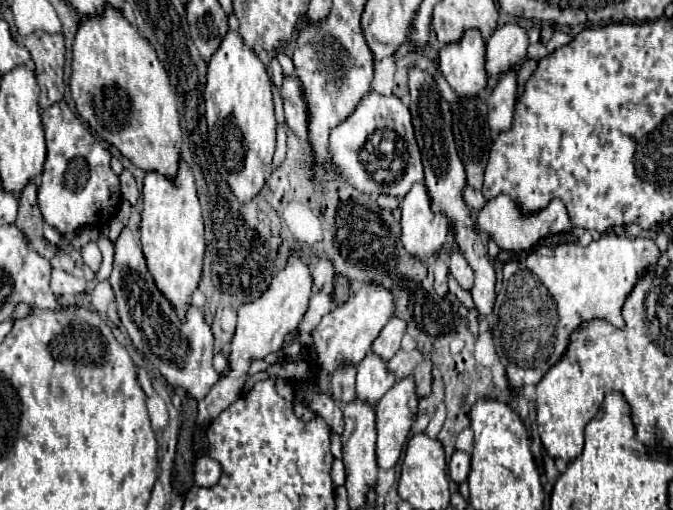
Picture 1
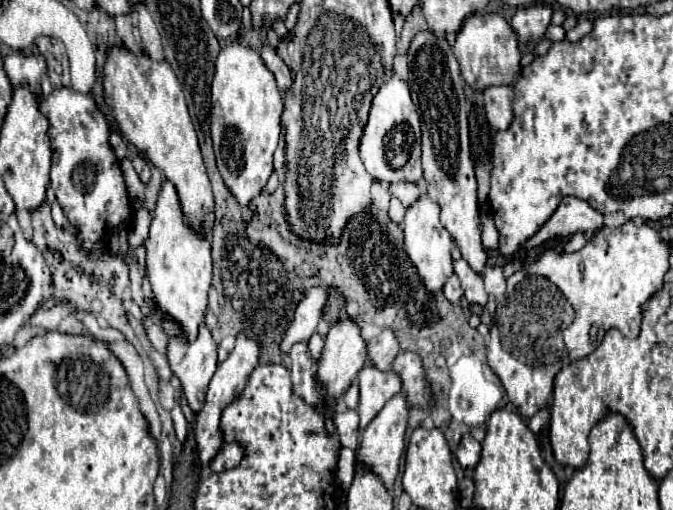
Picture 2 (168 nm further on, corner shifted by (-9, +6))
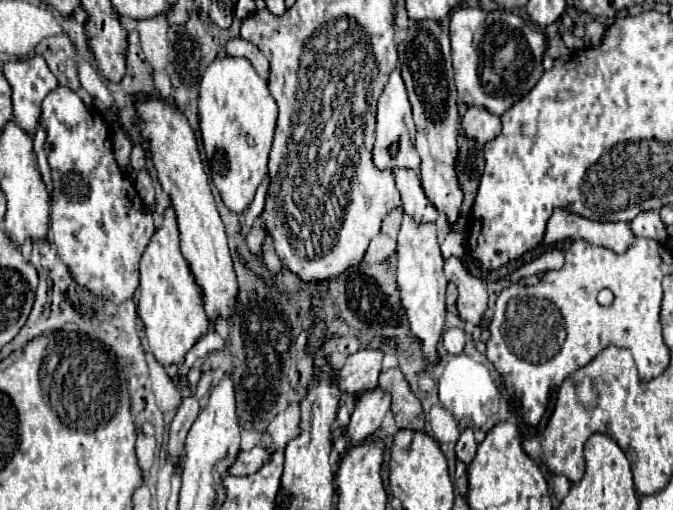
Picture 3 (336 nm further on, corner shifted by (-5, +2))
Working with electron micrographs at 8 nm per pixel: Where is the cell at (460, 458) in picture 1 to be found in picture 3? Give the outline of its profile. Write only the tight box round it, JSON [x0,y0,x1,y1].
[456,428,476,464]

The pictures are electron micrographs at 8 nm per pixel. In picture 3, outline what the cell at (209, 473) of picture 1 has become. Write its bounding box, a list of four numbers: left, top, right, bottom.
[230,446,272,476]

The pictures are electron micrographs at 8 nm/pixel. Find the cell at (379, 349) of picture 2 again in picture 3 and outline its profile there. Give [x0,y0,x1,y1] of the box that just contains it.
[336,348,382,400]

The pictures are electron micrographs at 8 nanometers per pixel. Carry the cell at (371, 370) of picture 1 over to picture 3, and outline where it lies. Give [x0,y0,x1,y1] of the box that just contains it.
[346,388,390,444]

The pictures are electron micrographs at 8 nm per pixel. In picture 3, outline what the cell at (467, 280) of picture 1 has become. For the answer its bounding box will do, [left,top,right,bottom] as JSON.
[444,258,488,326]

